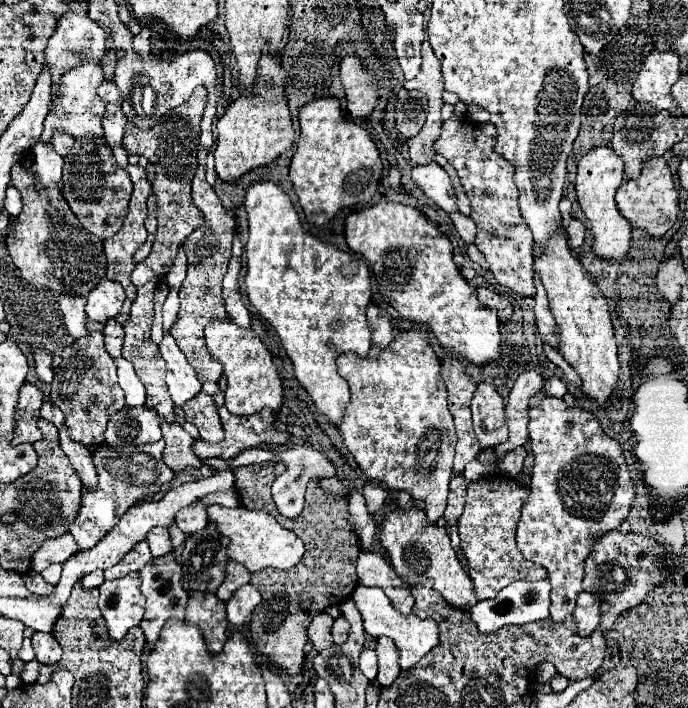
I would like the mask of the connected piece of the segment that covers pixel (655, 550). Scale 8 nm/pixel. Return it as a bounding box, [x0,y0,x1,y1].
[582,530,670,634]

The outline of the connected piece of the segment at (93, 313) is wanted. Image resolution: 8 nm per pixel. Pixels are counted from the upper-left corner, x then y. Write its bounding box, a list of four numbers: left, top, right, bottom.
[86,278,124,324]

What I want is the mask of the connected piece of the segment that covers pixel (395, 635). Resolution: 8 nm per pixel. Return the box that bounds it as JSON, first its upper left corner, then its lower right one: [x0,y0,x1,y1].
[352,584,440,670]

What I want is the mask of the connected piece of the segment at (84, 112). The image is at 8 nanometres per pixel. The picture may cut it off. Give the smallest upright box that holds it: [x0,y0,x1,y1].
[52,62,104,144]

